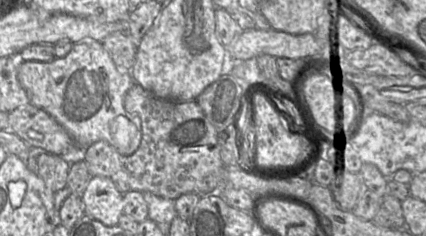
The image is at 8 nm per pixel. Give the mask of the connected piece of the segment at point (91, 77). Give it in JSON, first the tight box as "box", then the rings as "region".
{"box":[17,39,142,156],"region":[[[82,39],[84,43],[74,44],[71,51],[62,58],[52,61],[23,61],[17,71],[17,78],[27,92],[29,104],[46,111],[72,137],[79,148],[85,148],[97,141],[104,141],[123,156],[134,154],[142,139],[141,121],[124,108],[127,91],[134,83],[128,72],[121,72],[113,63],[101,41]]]}

